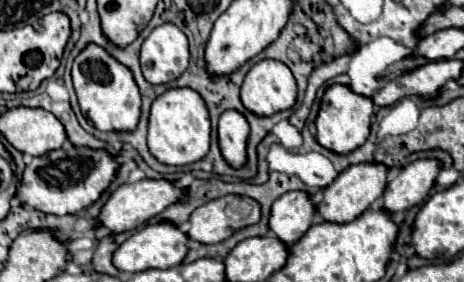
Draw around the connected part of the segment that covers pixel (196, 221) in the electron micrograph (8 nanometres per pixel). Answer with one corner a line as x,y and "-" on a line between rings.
225,195
197,207
189,217
187,237
199,243
221,243
235,231
257,223
261,209
257,201
239,195

